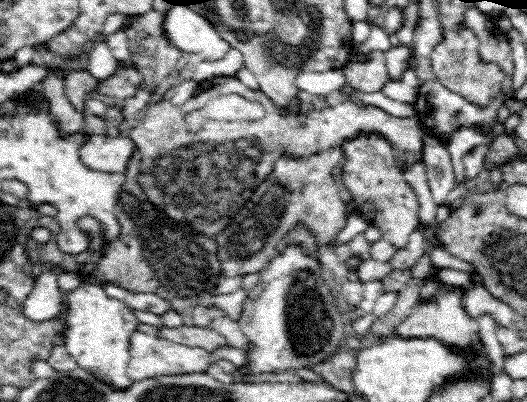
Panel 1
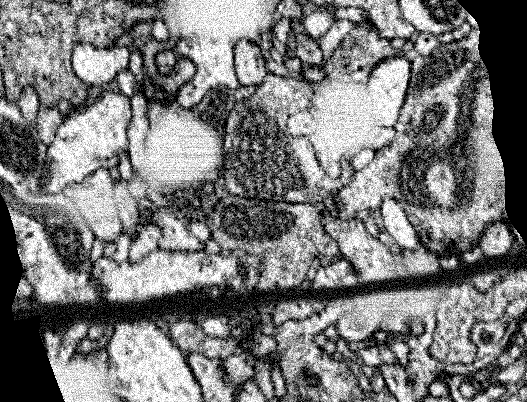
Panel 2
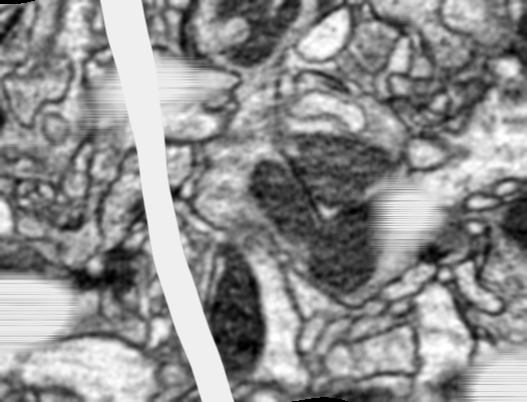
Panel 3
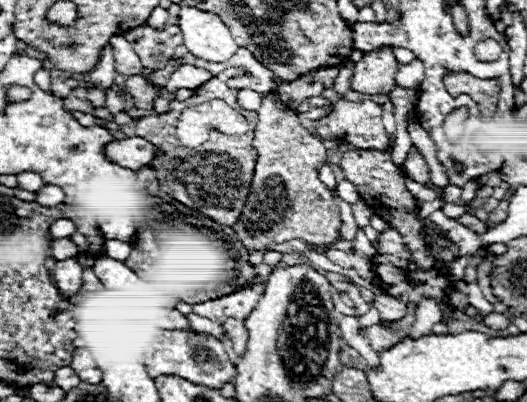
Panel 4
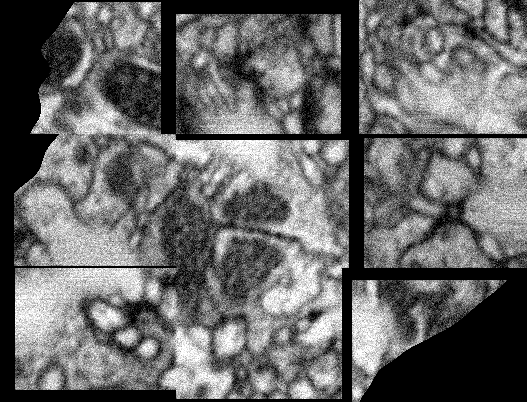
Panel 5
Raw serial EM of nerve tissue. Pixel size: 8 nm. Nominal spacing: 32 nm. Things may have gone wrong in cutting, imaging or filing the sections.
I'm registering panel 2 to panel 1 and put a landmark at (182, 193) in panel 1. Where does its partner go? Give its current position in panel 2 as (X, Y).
(242, 141)

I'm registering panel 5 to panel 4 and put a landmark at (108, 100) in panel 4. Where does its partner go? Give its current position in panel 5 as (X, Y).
(261, 389)

